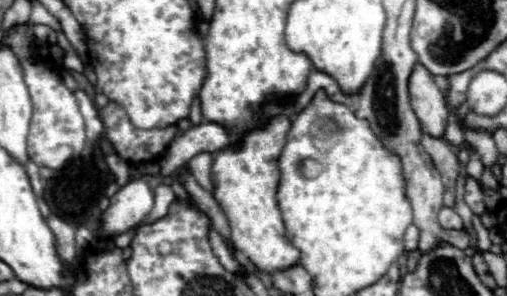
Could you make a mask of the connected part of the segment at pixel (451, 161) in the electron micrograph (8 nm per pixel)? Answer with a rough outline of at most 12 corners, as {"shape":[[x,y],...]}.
{"shape":[[421,132],[421,144],[443,176],[445,206],[455,202],[461,168],[445,138]]}

